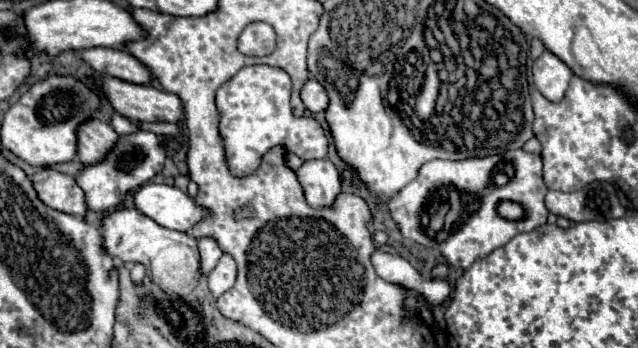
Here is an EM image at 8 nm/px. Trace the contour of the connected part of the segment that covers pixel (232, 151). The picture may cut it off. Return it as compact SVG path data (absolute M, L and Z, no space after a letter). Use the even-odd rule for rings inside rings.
M244 66L216 92L216 110L220 114L220 138L226 166L232 176L250 176L258 170L262 156L274 146L286 146L302 160L326 158L328 136L318 120L296 118L290 108L290 76L272 66Z

